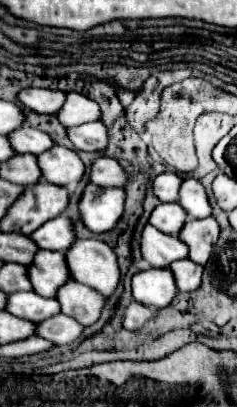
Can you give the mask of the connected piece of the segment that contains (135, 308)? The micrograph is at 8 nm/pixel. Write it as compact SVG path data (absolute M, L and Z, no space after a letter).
M132 301L132 303L126 307L126 311L124 311L122 325L124 325L124 329L134 331L134 329L142 327L142 325L148 321L148 317L152 317L152 313L154 313L154 311L152 311L150 307L144 307L142 303Z

